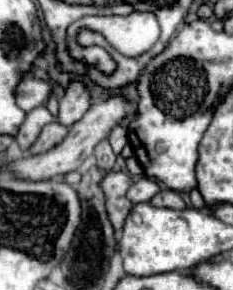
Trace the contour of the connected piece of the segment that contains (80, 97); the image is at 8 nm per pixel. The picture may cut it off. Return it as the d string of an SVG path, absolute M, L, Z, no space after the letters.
M80 79L70 81L66 87L66 95L60 99L58 121L62 121L62 125L70 127L78 119L82 119L88 109L90 109L90 93L86 89L86 83Z

